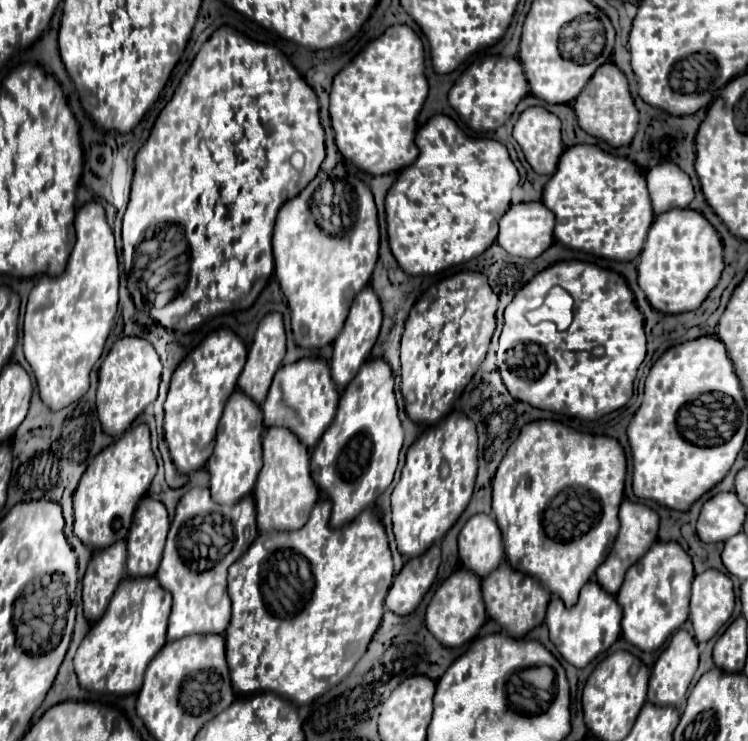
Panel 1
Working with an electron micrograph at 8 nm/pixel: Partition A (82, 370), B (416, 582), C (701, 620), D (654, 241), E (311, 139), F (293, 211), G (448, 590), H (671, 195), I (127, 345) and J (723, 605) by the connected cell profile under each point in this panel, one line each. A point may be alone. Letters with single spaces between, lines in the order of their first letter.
A
B
C J
D
E
F
G
H
I

